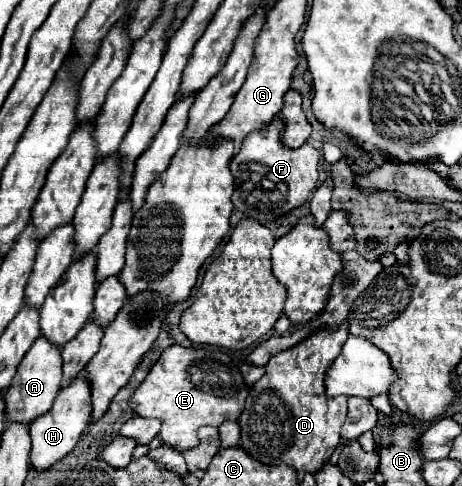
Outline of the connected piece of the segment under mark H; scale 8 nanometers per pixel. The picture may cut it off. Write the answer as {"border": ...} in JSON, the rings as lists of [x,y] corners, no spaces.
{"border":[[[80,372],[68,386],[60,388],[52,408],[46,414],[32,420],[30,424],[30,438],[32,438],[30,464],[36,470],[46,470],[46,466],[52,466],[58,460],[62,460],[68,452],[72,452],[84,428],[88,426],[90,418],[92,418],[92,386],[86,378],[86,372]]]}

